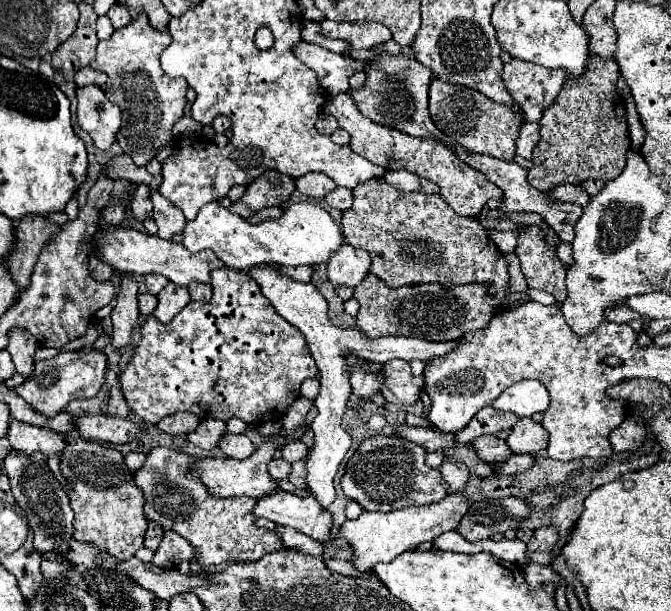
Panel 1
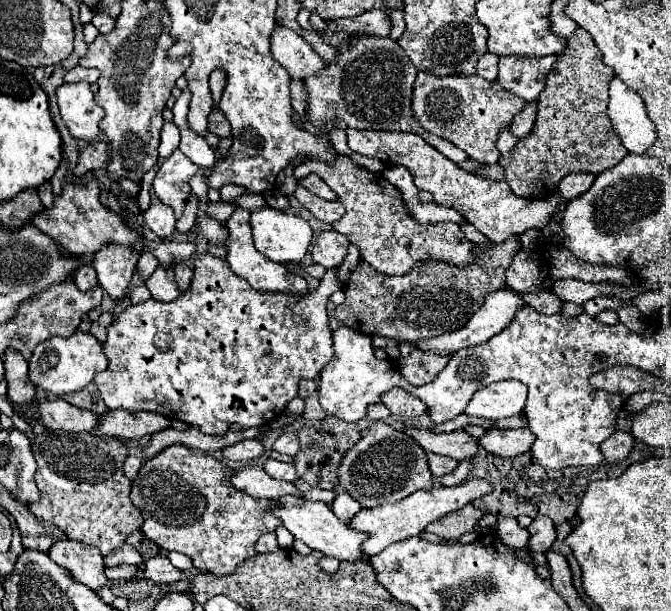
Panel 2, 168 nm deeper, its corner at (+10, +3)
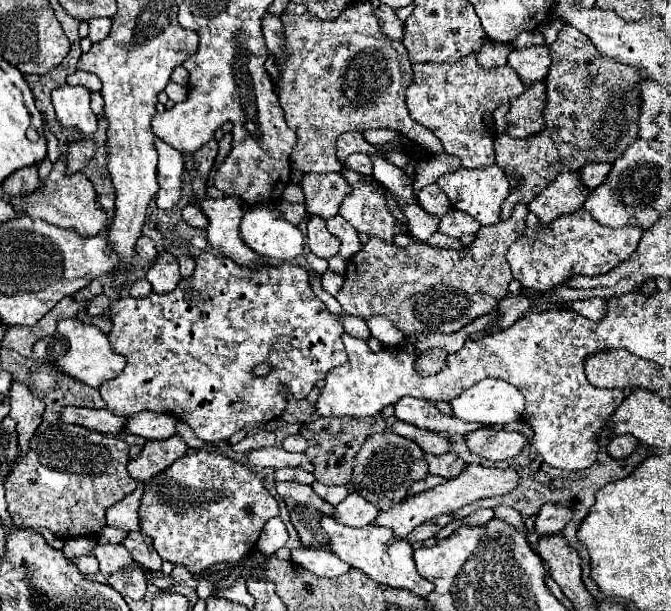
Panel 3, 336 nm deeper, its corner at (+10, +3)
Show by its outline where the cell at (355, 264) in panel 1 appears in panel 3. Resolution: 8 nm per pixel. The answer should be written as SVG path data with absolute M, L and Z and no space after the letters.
M311 217L307 223L307 245L309 249L321 257L321 259L331 259L339 253L341 241L335 239L335 235L331 235L325 227L325 219L321 217Z

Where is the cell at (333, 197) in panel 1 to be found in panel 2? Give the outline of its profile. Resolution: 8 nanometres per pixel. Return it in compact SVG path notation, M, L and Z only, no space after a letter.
M297 185L297 189L295 189L295 199L301 203L301 205L305 205L305 209L309 209L311 211L311 215L313 217L317 217L319 221L323 221L323 223L329 223L329 225L333 225L333 223L337 223L341 217L343 217L343 205L339 203L339 201L325 201L325 199L321 199L321 197L317 197L317 195L313 195L313 193L309 193L305 187L301 187L301 185Z

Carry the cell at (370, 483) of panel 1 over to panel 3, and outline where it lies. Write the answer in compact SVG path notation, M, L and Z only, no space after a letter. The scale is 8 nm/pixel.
M387 429L363 443L361 451L355 457L351 487L357 495L361 495L373 505L377 505L377 501L381 499L389 499L395 503L395 501L403 501L409 495L411 485L419 479L425 479L427 473L429 471L427 471L423 449L413 441Z

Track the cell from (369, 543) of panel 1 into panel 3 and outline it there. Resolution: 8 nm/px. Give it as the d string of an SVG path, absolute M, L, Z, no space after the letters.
M467 465L465 471L461 471L461 475L449 479L445 485L439 485L439 487L427 489L423 493L417 493L413 497L407 497L405 501L395 503L389 511L379 511L379 515L373 519L373 523L393 529L395 539L405 539L417 525L421 525L429 519L435 519L437 515L453 513L453 511L461 509L463 505L475 503L475 501L485 499L485 497L495 497L495 495L509 493L517 485L517 481L519 481L519 475L511 469L501 471L501 469L481 467L481 465Z

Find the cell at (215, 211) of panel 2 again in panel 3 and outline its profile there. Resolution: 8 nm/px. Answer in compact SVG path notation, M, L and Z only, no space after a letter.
M187 205L183 209L183 219L191 227L199 227L199 229L207 229L209 227L209 219L207 219L207 215L203 213L203 209L199 205Z

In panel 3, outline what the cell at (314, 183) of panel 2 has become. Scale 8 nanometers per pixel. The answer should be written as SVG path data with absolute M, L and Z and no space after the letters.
M307 173L303 175L301 187L305 191L307 211L323 219L337 215L341 199L349 193L349 185L345 183L345 179L341 179L341 173Z

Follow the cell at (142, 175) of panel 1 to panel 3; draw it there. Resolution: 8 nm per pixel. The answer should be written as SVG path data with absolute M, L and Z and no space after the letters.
M85 137L85 139L73 141L69 145L69 157L67 157L67 171L69 171L69 175L81 171L93 159L95 153L97 153L97 145L95 145L93 139Z

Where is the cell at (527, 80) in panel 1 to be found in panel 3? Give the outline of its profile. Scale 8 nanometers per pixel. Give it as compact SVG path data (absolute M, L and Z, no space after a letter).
M539 45L531 49L513 49L509 53L507 65L513 67L525 87L531 87L533 83L545 79L551 59L549 59L549 47Z

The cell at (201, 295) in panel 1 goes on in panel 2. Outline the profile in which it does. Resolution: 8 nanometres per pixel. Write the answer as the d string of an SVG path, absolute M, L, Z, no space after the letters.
M185 263L175 265L175 281L177 281L181 291L187 291L187 287L191 283L191 277L193 277L193 269L189 265L185 265Z

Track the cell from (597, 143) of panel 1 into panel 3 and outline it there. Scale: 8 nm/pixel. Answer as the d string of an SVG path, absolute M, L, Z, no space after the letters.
M571 25L559 31L549 51L551 67L545 79L547 105L543 109L545 129L525 139L495 137L495 165L499 165L509 179L519 177L519 183L511 187L509 197L501 205L503 219L511 215L517 203L531 203L557 175L579 171L587 163L613 163L637 139L639 71L603 57L589 37Z

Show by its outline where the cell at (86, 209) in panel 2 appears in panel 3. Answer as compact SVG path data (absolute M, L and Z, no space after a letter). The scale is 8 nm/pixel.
M57 161L53 165L51 175L47 177L45 183L41 183L41 187L33 195L11 199L11 205L13 205L15 211L23 211L31 219L41 219L41 221L51 223L55 227L63 227L67 231L75 231L81 237L99 235L103 231L103 227L107 225L107 215L97 205L97 193L95 193L93 183L83 173L67 175L63 161Z

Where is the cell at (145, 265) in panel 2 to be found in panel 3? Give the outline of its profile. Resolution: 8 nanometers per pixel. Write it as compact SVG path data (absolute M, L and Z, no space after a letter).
M145 235L137 241L135 251L137 251L137 255L139 255L139 257L143 257L147 263L153 263L153 261L155 261L155 257L157 257L155 243L153 243L149 237L145 237Z

